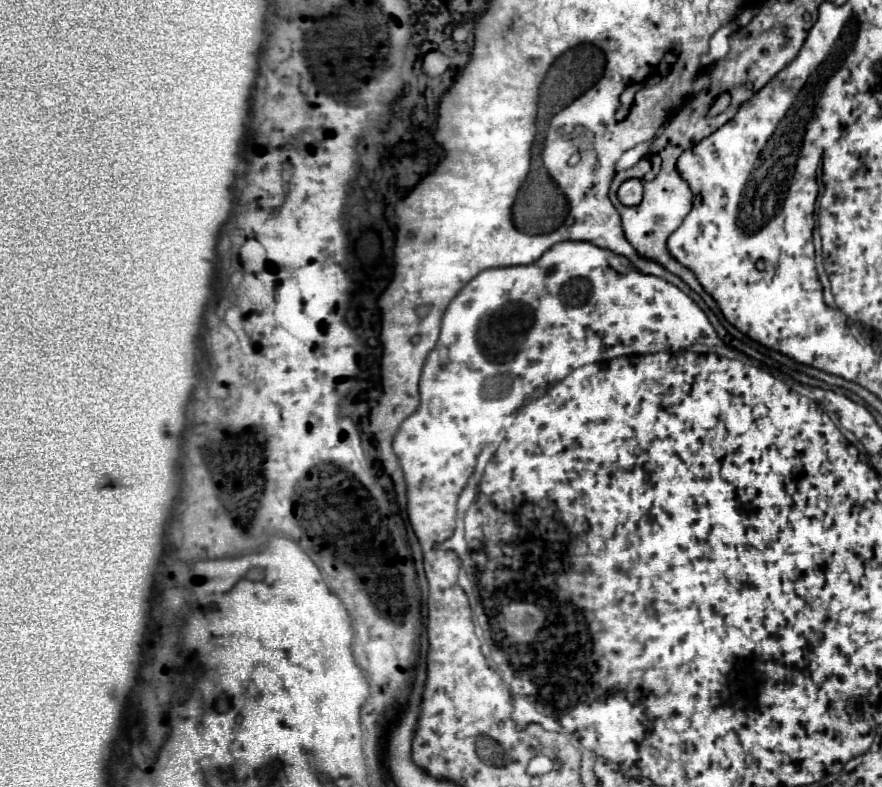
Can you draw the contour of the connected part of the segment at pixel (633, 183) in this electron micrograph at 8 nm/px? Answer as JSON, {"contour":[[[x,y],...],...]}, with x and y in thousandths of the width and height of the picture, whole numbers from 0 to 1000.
{"contour":[[[717,226],[717,229],[710,229],[703,241],[701,241],[701,252],[707,262],[723,262],[726,254],[728,254],[728,234],[726,229]]]}

